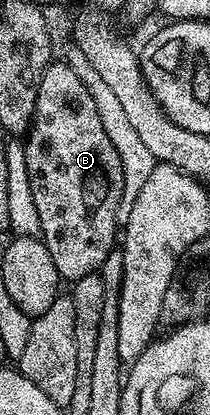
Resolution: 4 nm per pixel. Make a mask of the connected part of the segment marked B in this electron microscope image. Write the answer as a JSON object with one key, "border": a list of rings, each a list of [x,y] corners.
{"border":[[[50,62],[37,82],[33,122],[23,142],[31,197],[35,200],[35,210],[39,212],[40,238],[47,253],[51,253],[51,261],[55,261],[58,276],[62,280],[76,281],[100,272],[103,261],[115,250],[119,239],[123,165],[119,161],[119,153],[115,153],[115,145],[111,145],[107,138],[103,121],[99,121],[99,109],[95,109],[95,101],[87,85],[79,81],[75,69],[71,69],[68,63]]]}

